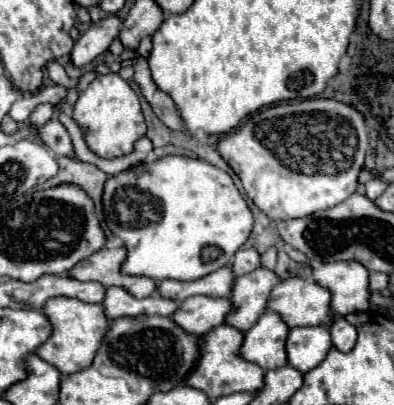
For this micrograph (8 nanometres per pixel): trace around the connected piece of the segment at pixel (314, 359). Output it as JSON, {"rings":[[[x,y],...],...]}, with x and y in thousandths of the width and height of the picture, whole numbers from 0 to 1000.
{"rings":[[[746,807],[736,812],[731,842],[726,842],[726,867],[731,867],[731,896],[766,916],[782,921],[822,881],[832,877],[832,862],[843,862],[843,837],[838,817],[827,807]]]}

